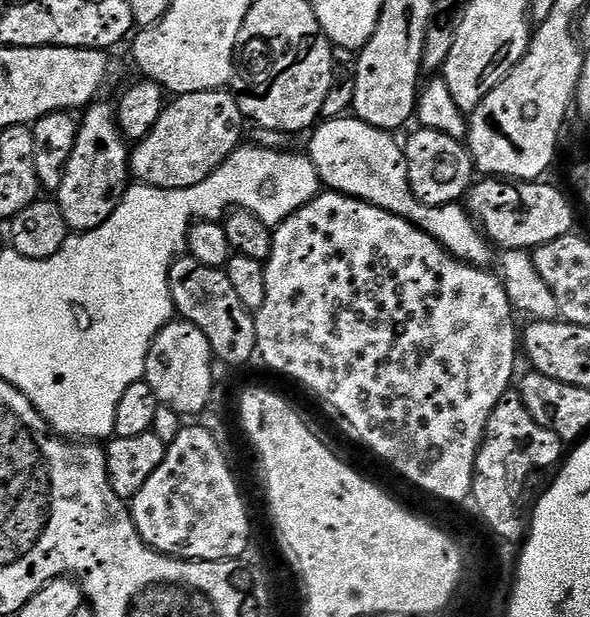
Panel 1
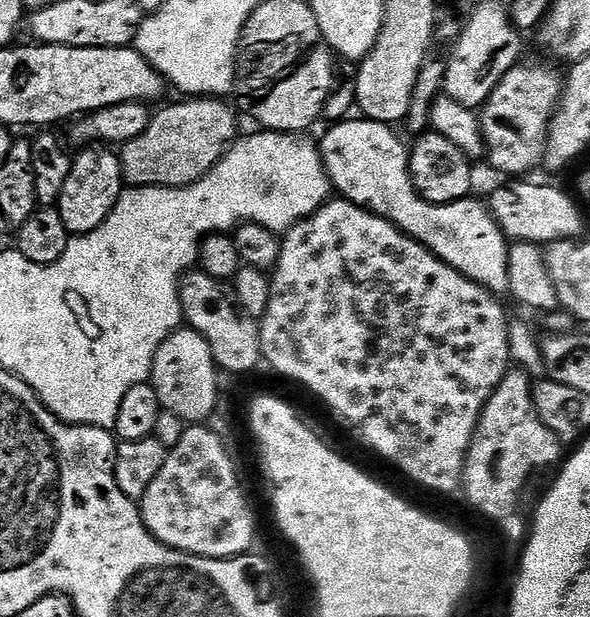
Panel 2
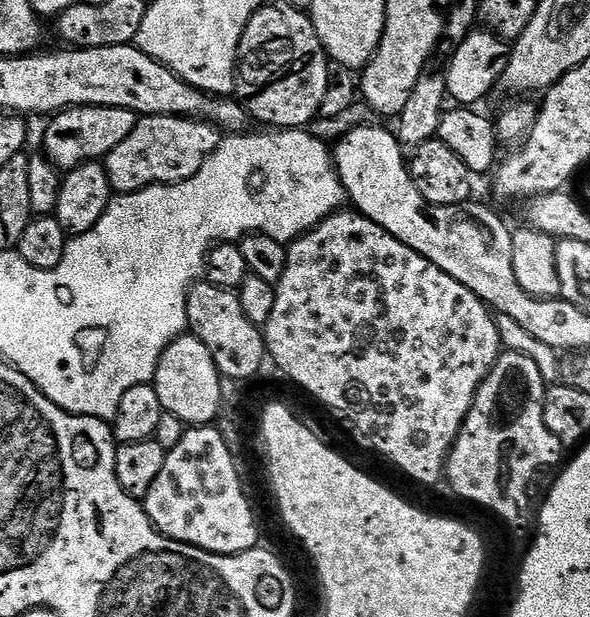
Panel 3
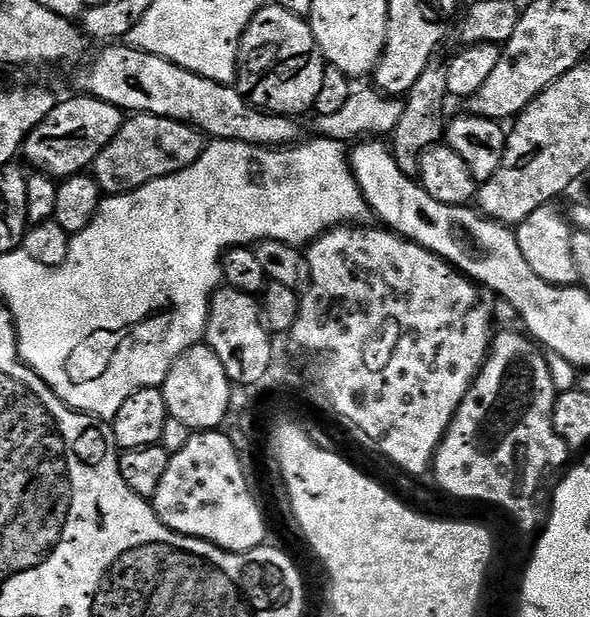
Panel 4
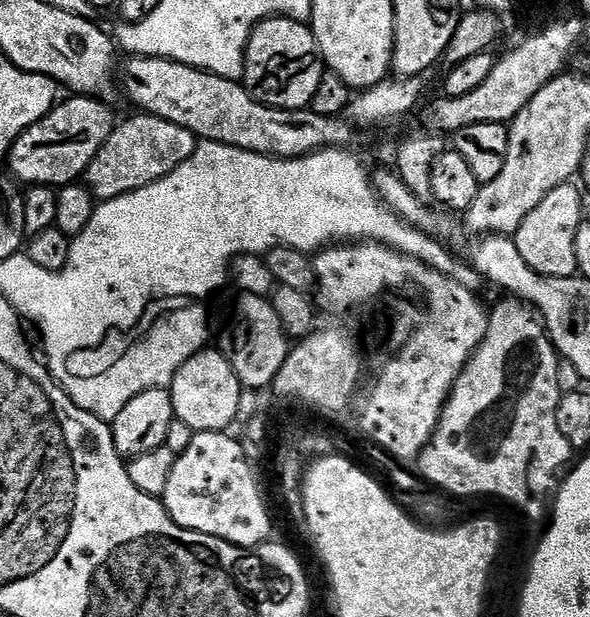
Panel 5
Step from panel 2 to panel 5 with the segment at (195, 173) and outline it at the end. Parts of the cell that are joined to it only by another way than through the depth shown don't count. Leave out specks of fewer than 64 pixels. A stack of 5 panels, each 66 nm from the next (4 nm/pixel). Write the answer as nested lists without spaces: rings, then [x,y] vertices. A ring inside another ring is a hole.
[[[135,115],[117,123],[110,138],[106,138],[102,150],[98,150],[94,162],[90,162],[86,173],[86,187],[97,201],[113,200],[134,190],[142,190],[142,186],[150,186],[166,178],[166,174],[178,170],[178,166],[182,166],[182,162],[186,162],[186,158],[194,154],[198,137],[186,130],[186,126],[166,122],[166,118],[157,116]]]

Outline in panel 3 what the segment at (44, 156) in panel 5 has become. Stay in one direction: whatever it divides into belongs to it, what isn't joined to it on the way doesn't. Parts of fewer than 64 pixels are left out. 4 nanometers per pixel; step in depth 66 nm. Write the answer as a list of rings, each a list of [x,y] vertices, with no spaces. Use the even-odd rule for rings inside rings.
[[[66,108],[49,119],[52,121],[44,132],[42,152],[60,170],[71,170],[85,162],[99,161],[102,154],[114,150],[118,142],[123,142],[129,136],[137,119],[137,113],[125,108]]]

